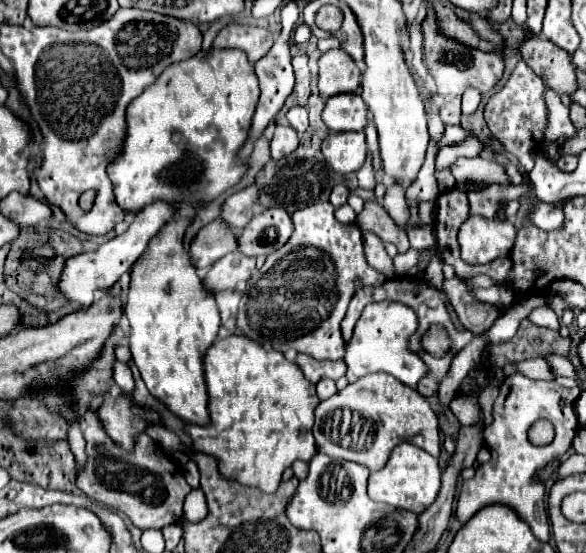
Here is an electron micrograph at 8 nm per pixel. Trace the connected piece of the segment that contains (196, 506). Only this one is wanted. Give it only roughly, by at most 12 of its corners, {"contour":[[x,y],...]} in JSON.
{"contour":[[200,487],[184,501],[183,518],[197,522],[209,509]]}

